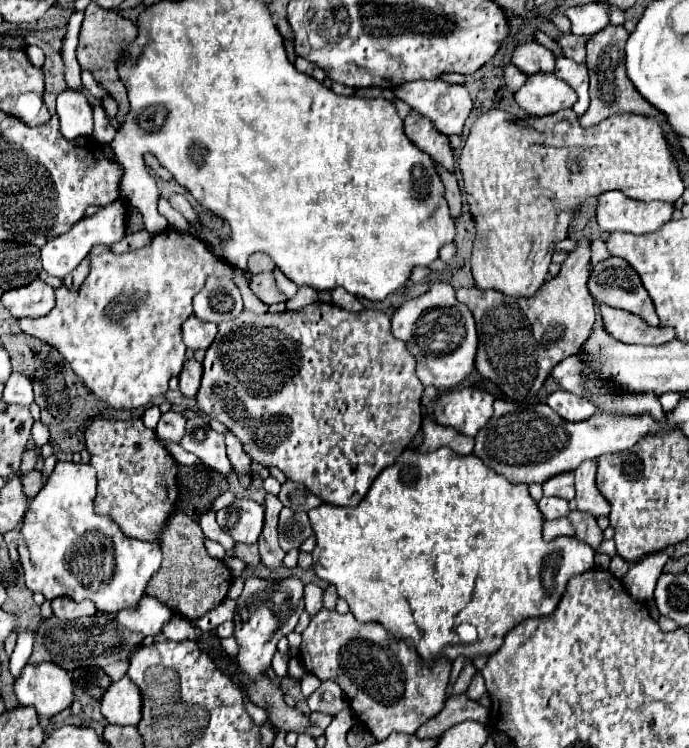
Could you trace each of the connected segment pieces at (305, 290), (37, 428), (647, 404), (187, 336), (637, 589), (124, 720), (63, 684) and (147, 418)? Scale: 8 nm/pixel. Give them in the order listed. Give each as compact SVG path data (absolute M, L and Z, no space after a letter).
M300 287L298 293L292 299L286 301L286 309L296 311L296 309L300 309L304 305L314 303L314 301L318 301L318 291L316 289L310 289L310 287Z
M36 421L36 423L32 425L32 443L34 443L34 447L36 447L36 449L44 447L44 445L48 443L48 437L50 437L48 429L46 429L40 421Z
M582 353L570 355L566 359L562 359L554 369L552 369L552 377L554 381L564 389L570 391L574 395L582 395L588 401L592 401L602 413L614 413L614 415L650 415L658 425L660 421L666 419L666 413L658 401L658 395L654 393L630 393L628 389L622 389L622 385L614 385L614 381L610 379L602 379L596 375L586 373L586 369L582 369Z
M192 315L184 323L182 333L184 333L184 343L186 343L188 349L192 349L192 351L198 351L198 349L206 351L210 347L210 343L214 341L214 337L216 337L216 325L200 321L200 319L196 319Z
M660 551L646 557L642 563L632 565L626 575L626 591L638 601L650 601L656 581L668 559L669 557Z
M128 677L112 683L100 705L110 725L138 725L142 717L140 689Z
M54 663L26 665L14 681L14 695L20 707L34 707L38 717L54 717L74 701L72 679L66 669Z
M152 405L152 407L148 407L148 409L146 409L146 413L144 413L142 421L144 421L144 425L146 425L146 427L156 429L156 423L158 423L160 415L162 415L162 413L158 411L158 405Z

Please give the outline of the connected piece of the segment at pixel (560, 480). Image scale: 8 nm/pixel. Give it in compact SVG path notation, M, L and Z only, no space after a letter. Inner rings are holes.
M572 473L552 477L550 481L544 481L542 487L544 487L546 497L560 497L566 501L574 499L574 475Z

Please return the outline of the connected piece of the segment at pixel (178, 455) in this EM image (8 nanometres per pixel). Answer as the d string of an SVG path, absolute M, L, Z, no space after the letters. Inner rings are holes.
M170 445L170 447L166 447L166 449L168 449L168 453L176 459L176 463L180 463L180 465L188 465L188 467L192 467L192 465L198 463L198 457L194 457L192 453L184 451L180 445Z

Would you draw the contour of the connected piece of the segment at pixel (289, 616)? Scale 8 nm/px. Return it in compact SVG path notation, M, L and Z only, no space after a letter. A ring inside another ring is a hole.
M250 577L244 583L244 591L236 601L238 607L234 615L236 617L234 639L238 643L238 655L236 655L238 667L242 675L250 677L250 681L254 681L254 677L268 673L278 641L286 637L290 631L294 631L298 617L304 611L302 589L304 589L304 583L296 577L290 577L284 581L264 581L264 579Z

